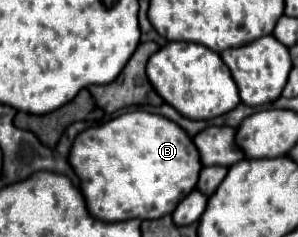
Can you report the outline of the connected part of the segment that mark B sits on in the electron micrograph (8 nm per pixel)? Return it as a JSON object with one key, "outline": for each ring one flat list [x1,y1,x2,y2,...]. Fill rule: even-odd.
{"outline":[[145,111,125,113,99,127,81,131,73,141,69,163,81,181,81,193,85,197,87,211,101,221,125,221,133,217,159,219,171,213,179,201,195,189,201,171,199,153,191,137,177,123]]}

